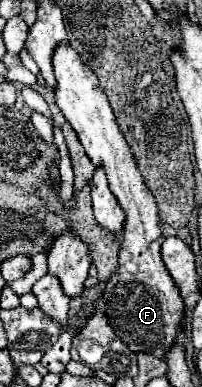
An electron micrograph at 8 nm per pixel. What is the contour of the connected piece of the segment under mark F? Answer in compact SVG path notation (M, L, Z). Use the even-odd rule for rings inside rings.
M60 43L52 53L52 69L56 77L56 105L76 131L92 163L104 167L110 189L126 213L118 269L104 289L104 313L108 315L108 321L112 321L116 335L128 347L132 347L134 353L150 353L162 359L182 331L180 321L184 315L184 303L160 257L162 231L158 227L160 219L156 201L148 191L136 159L116 125L116 117L98 83L98 77L82 63L80 53L70 43Z

